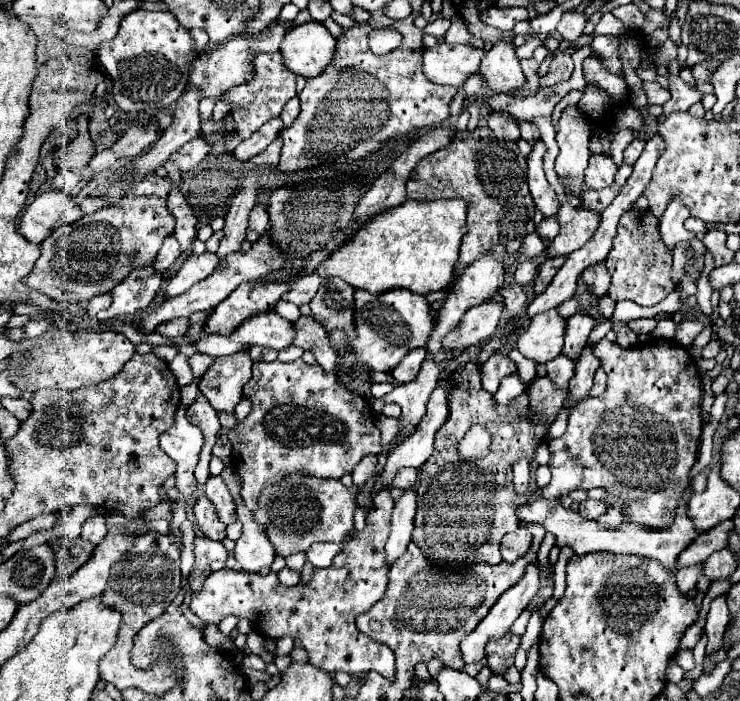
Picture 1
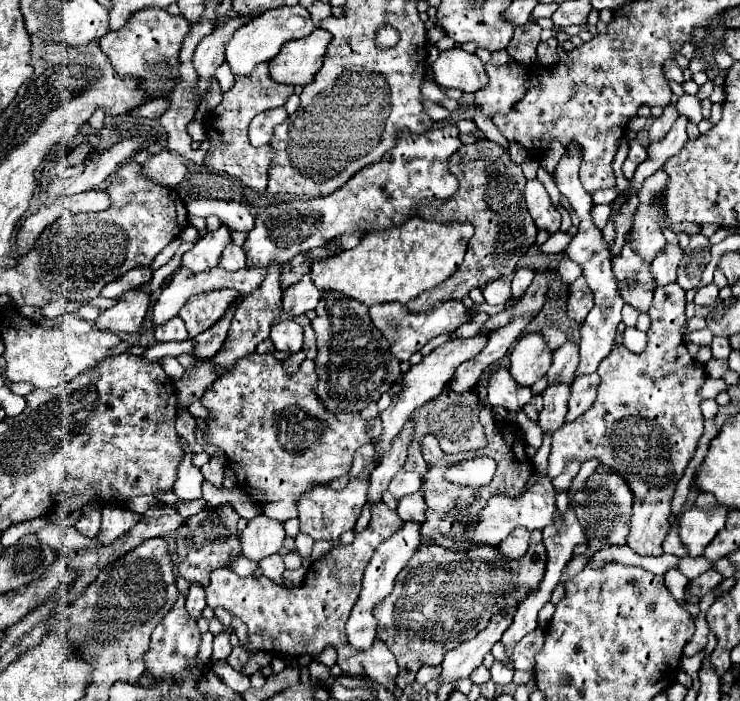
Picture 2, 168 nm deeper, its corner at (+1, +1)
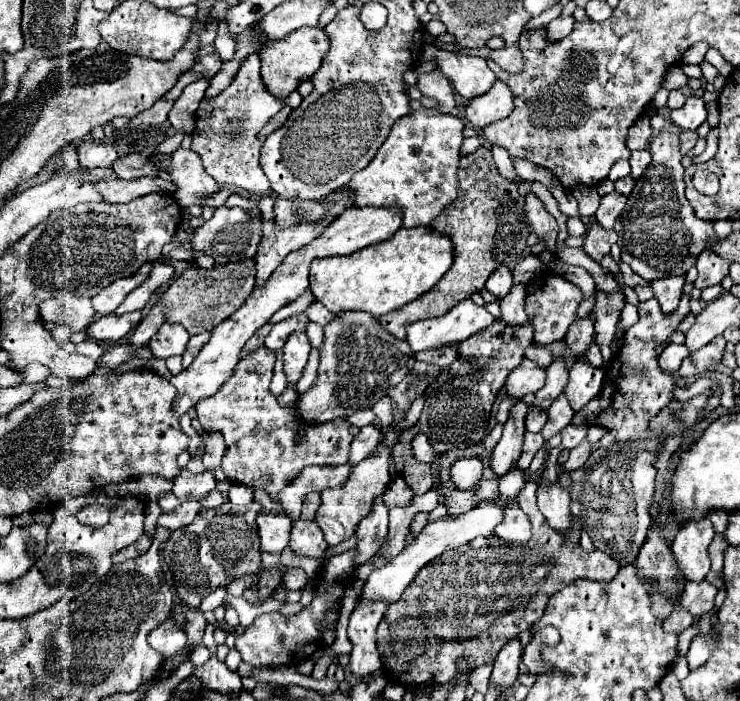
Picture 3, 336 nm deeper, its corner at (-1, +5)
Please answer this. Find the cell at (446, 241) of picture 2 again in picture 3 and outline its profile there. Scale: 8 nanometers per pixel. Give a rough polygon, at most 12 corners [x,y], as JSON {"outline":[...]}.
{"outline":[[399,229],[315,259],[309,289],[333,315],[381,317],[433,289],[449,237]]}

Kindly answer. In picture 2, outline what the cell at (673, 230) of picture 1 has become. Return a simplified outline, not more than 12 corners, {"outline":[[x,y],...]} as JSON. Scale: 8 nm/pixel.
{"outline":[[667,243],[651,263],[657,285],[677,279],[681,247]]}

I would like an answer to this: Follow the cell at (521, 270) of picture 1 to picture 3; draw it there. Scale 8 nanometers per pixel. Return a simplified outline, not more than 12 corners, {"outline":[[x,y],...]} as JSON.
{"outline":[[525,285],[501,299],[501,321],[519,327],[525,313]]}

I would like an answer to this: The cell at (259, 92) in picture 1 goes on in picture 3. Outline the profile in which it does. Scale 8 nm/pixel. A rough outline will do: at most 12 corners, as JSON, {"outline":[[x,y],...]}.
{"outline":[[259,55],[195,111],[191,149],[223,187],[267,195],[257,133],[285,103]]}

